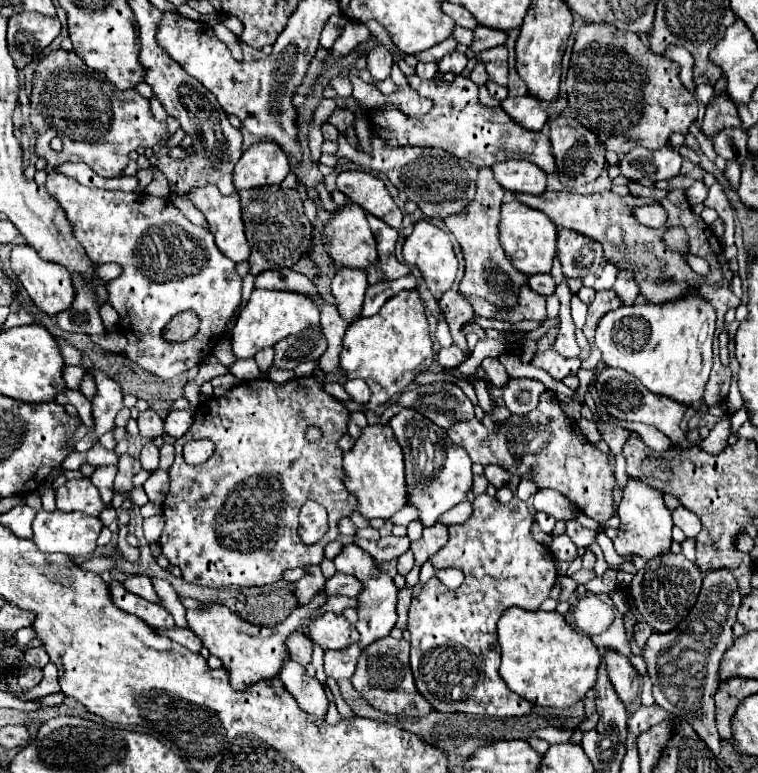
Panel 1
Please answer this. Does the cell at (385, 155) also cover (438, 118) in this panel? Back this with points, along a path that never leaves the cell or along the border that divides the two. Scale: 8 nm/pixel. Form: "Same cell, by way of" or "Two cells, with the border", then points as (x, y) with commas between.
Two cells, with the border (371, 131), (381, 136), (382, 140), (385, 140), (386, 144), (390, 146), (410, 145), (420, 148), (441, 148), (443, 151), (451, 152), (454, 156)

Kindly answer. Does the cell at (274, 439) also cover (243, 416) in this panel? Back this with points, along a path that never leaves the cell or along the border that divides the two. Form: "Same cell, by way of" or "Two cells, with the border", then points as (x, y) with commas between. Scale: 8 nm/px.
Same cell, by way of (256, 427)

